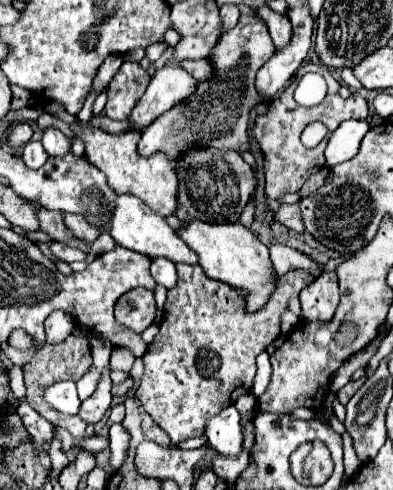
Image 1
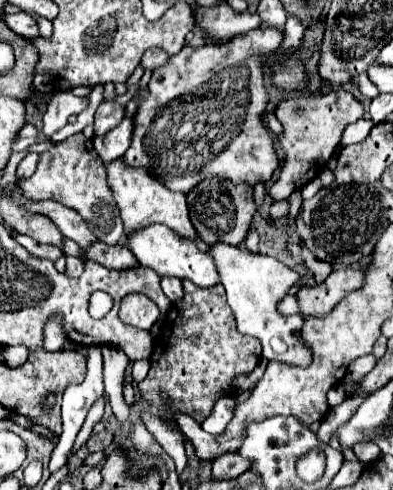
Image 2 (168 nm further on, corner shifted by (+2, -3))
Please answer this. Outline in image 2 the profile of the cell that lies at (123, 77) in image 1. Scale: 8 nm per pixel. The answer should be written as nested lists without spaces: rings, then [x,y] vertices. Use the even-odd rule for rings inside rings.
[[[102,103],[94,117],[94,135],[106,135],[124,119],[124,107],[118,103]]]

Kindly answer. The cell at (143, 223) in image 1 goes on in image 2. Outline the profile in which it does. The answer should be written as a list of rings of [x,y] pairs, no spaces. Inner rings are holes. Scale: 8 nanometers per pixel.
[[[150,225],[146,229],[136,231],[128,239],[130,251],[136,255],[136,259],[144,265],[154,269],[160,277],[178,277],[178,279],[190,279],[198,287],[214,287],[220,283],[218,271],[214,267],[214,259],[210,259],[208,253],[200,251],[198,245],[190,239],[184,239],[176,235],[166,225]]]

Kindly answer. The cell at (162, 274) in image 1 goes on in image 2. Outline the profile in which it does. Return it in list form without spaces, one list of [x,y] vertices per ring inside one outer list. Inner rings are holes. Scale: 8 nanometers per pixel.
[[[164,277],[164,279],[162,279],[162,289],[164,289],[166,297],[168,297],[172,303],[182,301],[184,291],[182,291],[182,281],[180,281],[180,279],[176,279],[176,277]]]

